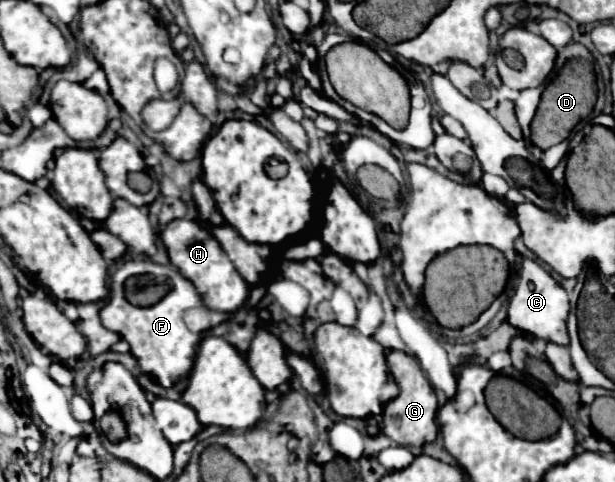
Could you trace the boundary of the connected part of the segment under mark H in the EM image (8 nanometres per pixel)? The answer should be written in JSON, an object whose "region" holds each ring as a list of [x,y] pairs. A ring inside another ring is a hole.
{"region":[[[173,219],[163,231],[161,231],[161,241],[167,249],[167,255],[171,263],[179,269],[183,277],[187,277],[197,293],[201,295],[203,303],[209,309],[223,311],[223,313],[237,313],[247,297],[249,297],[249,283],[241,279],[233,263],[229,263],[229,257],[217,243],[217,239],[195,219]]]}

